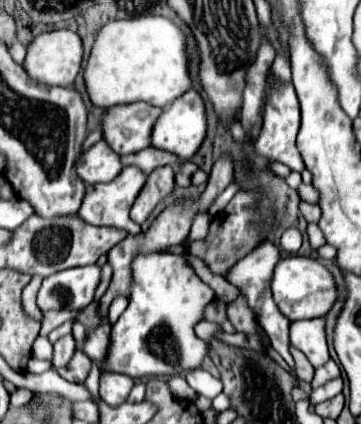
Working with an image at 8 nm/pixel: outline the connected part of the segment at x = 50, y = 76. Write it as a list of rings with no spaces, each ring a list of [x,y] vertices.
[[[53,30],[39,34],[27,48],[27,58],[23,62],[23,68],[31,78],[49,84],[49,86],[71,86],[81,70],[83,62],[83,42],[77,32],[71,30]]]

